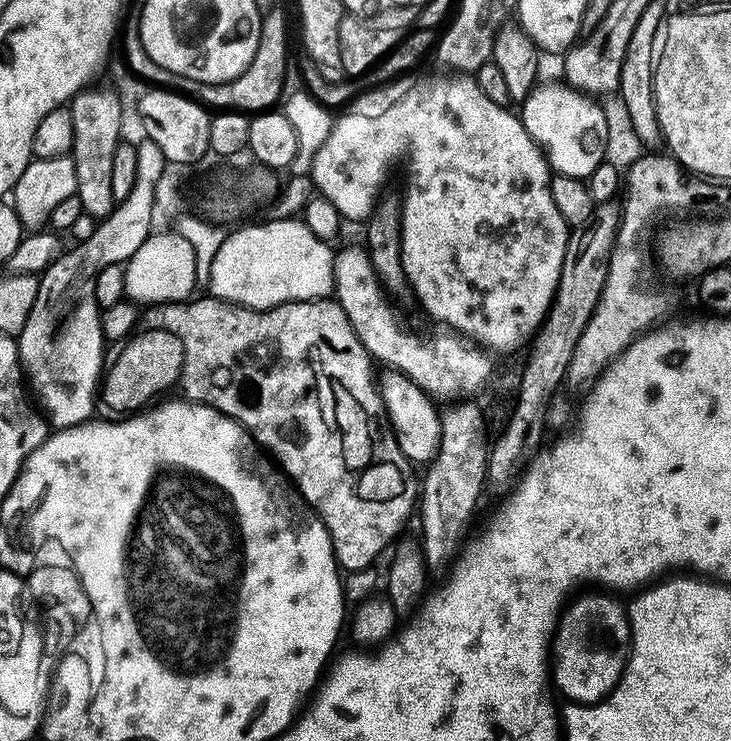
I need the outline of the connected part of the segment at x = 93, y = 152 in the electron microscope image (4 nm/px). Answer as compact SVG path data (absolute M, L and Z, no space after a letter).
M88 86L72 97L67 114L72 120L70 155L76 171L75 196L80 199L80 207L87 215L104 218L114 207L110 173L114 167L114 150L122 140L120 123L124 120L124 108L110 89Z

